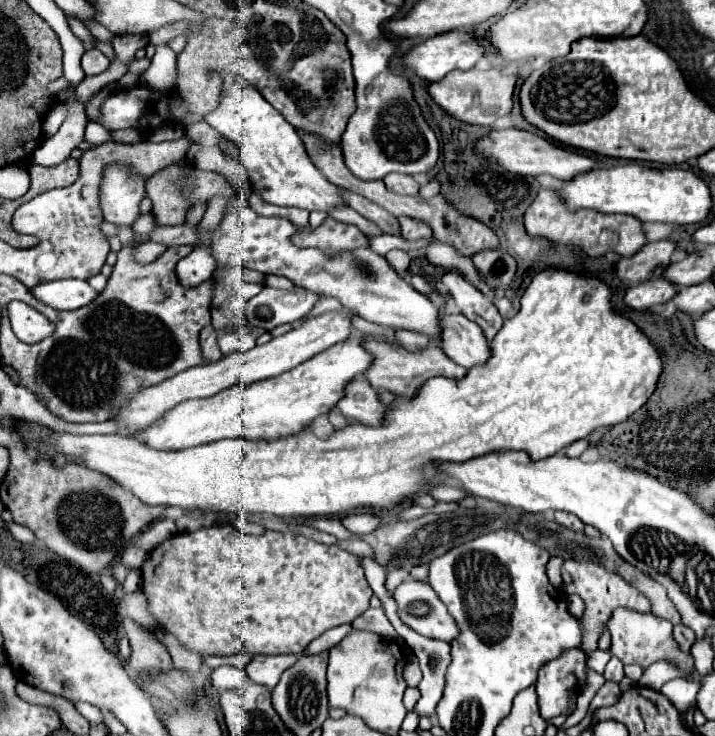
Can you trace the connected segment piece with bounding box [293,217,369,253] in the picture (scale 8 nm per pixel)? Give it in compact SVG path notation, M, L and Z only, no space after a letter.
M327 217L323 221L323 225L317 229L301 231L299 235L293 237L293 241L299 247L319 247L327 253L351 251L351 249L359 249L359 247L369 245L367 237L355 225L339 223L331 217Z

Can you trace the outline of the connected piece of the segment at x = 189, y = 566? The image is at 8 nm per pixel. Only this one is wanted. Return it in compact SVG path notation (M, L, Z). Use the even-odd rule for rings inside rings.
M213 525L169 537L149 553L141 567L141 577L147 611L159 627L201 657L235 653L301 655L301 651L327 629L351 623L365 613L373 595L363 577L363 569L359 569L359 557L343 551L339 545L315 543L293 531L265 531L259 537L245 535L233 525Z

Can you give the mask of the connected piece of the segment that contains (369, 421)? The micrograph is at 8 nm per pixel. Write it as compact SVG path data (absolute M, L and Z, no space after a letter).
M357 375L347 383L345 395L337 401L337 409L347 417L365 425L379 425L385 413L385 405L379 403L379 395L363 375Z

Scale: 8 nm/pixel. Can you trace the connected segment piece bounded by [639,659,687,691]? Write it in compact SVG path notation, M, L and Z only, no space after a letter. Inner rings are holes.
M661 659L661 661L655 661L655 663L644 670L639 684L642 687L659 691L667 681L677 679L677 677L685 677L685 675L687 673L681 667L665 661L665 659Z

